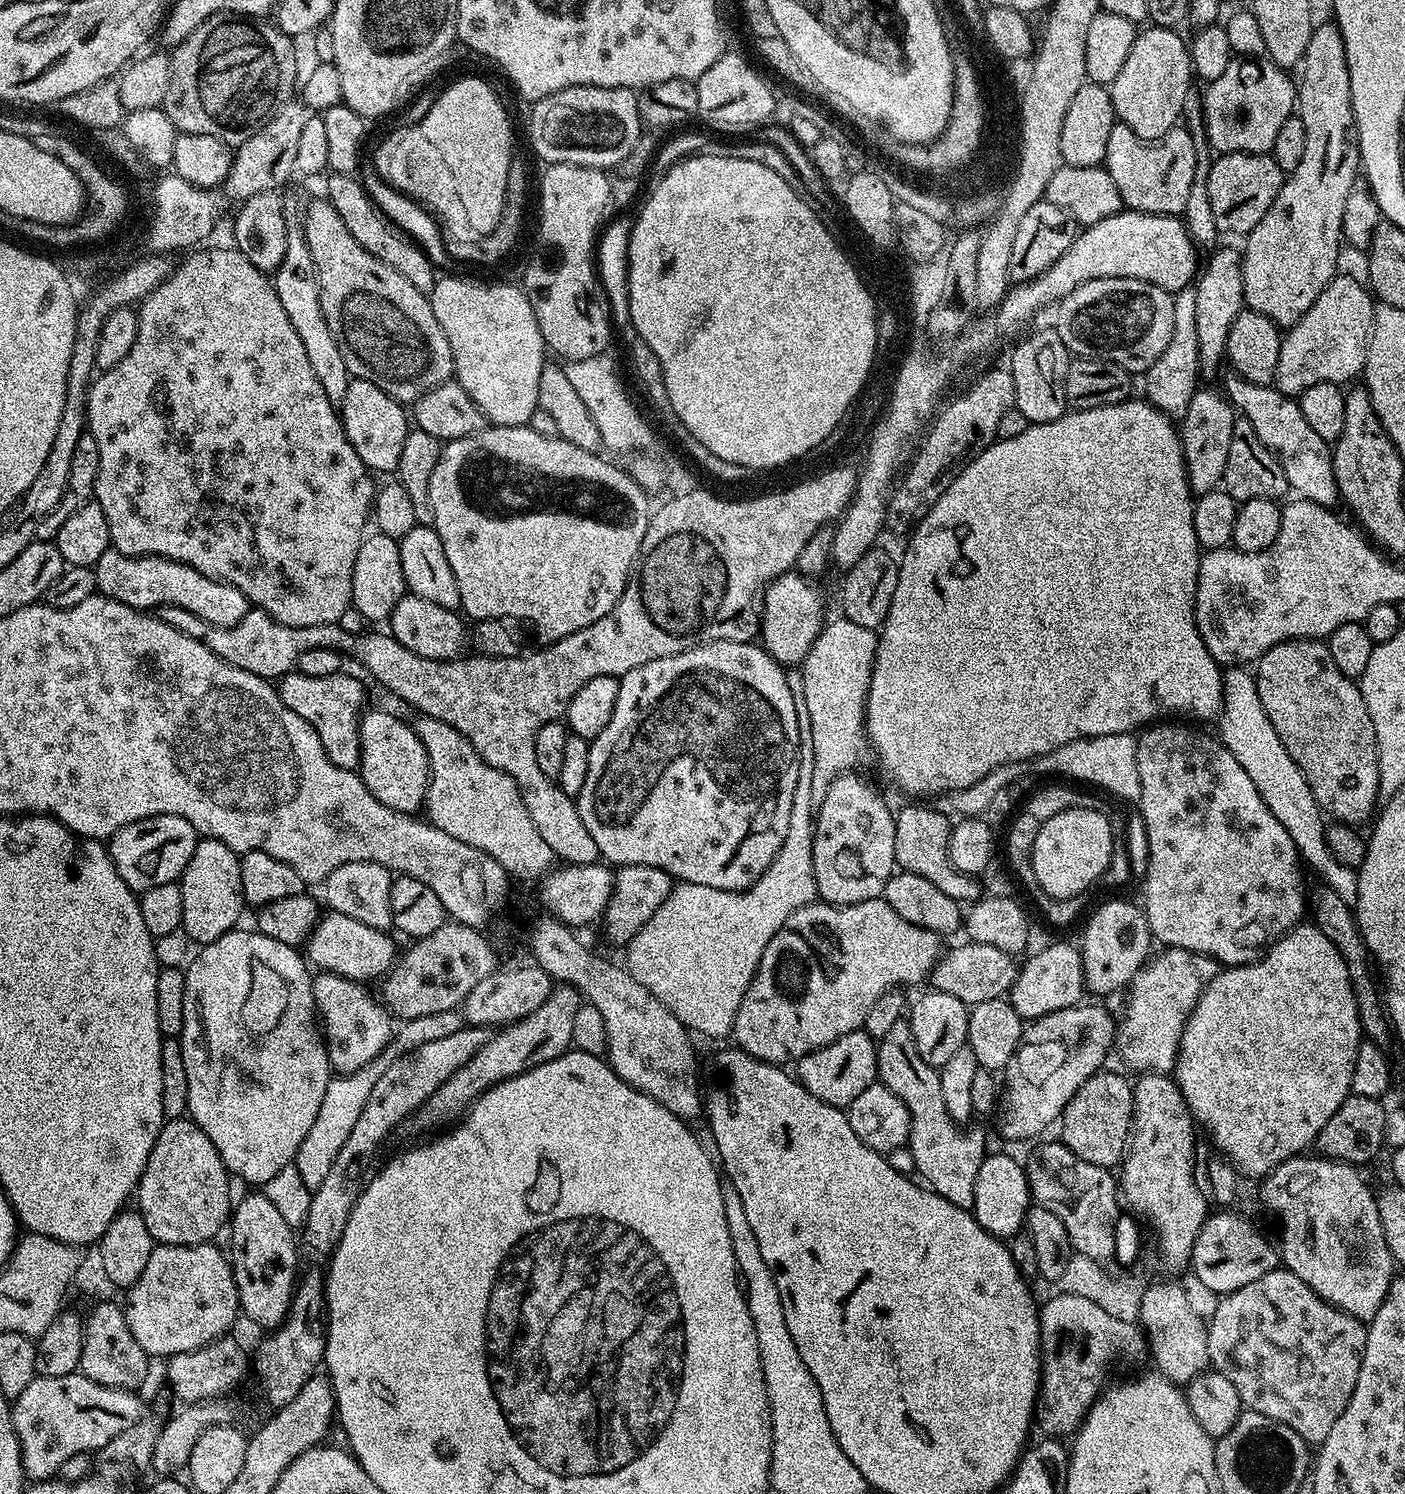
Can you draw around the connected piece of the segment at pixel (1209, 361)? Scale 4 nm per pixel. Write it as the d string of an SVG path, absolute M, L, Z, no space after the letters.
M1217 247L1208 261L1203 261L1194 280L1195 295L1195 329L1198 330L1199 375L1205 381L1219 377L1222 372L1220 363L1226 360L1228 331L1239 312L1245 311L1244 291L1242 290L1242 252L1239 247Z

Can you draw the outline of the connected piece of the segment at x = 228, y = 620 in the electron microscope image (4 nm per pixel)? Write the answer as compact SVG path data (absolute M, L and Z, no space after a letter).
M110 546L94 567L99 595L108 596L131 608L159 610L167 604L182 606L182 610L198 614L198 618L208 624L229 628L242 622L250 607L242 590L221 580L206 578L206 574L198 574L198 570L186 566L180 560L165 556L127 556Z

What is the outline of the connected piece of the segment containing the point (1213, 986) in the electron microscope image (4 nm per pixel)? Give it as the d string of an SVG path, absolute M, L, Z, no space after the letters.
M1301 922L1296 925L1290 932L1285 932L1275 944L1271 945L1265 951L1263 957L1256 960L1252 964L1238 964L1235 966L1225 967L1223 970L1217 971L1216 977L1211 980L1208 987L1205 988L1203 994L1198 998L1198 1002L1194 1006L1194 1010L1189 1014L1188 1021L1184 1027L1184 1033L1180 1039L1180 1052L1176 1055L1176 1065L1174 1067L1174 1079L1176 1084L1180 1087L1180 1092L1184 1095L1184 1101L1188 1107L1189 1112L1192 1113L1193 1121L1201 1129L1202 1127L1208 1131L1210 1139L1216 1143L1216 1148L1221 1157L1227 1160L1237 1172L1243 1174L1245 1177L1256 1176L1255 1178L1267 1177L1270 1173L1277 1168L1279 1164L1284 1164L1291 1158L1291 1156L1301 1155L1305 1150L1317 1143L1322 1126L1326 1126L1326 1122L1330 1122L1330 1118L1334 1118L1334 1110L1338 1110L1338 1106L1342 1106L1342 1102L1351 1093L1352 1079L1354 1078L1354 1062L1358 1058L1358 1050L1362 1043L1362 1033L1359 1024L1358 1006L1355 1005L1354 990L1351 986L1351 980L1349 971L1346 968L1346 962L1342 960L1342 955L1338 952L1338 947L1334 946L1334 943L1330 942L1330 939L1326 938L1325 934L1322 934L1322 930L1316 928L1316 925L1312 922Z

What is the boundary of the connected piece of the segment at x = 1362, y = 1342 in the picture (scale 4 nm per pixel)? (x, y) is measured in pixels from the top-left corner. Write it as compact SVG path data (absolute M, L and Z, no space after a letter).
M1283 1266L1277 1267L1270 1274L1262 1274L1262 1278L1258 1278L1258 1282L1250 1282L1250 1286L1242 1286L1238 1290L1221 1295L1219 1300L1220 1305L1212 1312L1212 1320L1210 1316L1207 1321L1211 1367L1217 1372L1226 1374L1226 1378L1230 1378L1234 1390L1238 1390L1241 1405L1247 1411L1257 1412L1266 1418L1274 1418L1274 1422L1282 1422L1282 1426L1290 1426L1290 1430L1294 1430L1294 1434L1298 1434L1310 1446L1323 1444L1326 1434L1330 1434L1334 1422L1338 1422L1338 1414L1342 1414L1342 1410L1346 1410L1346 1406L1354 1394L1354 1386L1358 1382L1358 1370L1368 1337L1367 1327L1350 1314L1343 1312L1339 1306L1327 1304L1318 1293L1310 1290L1310 1286L1306 1286L1306 1282L1302 1282L1302 1278L1298 1278L1298 1274L1288 1271Z

